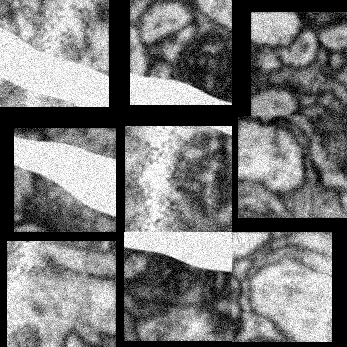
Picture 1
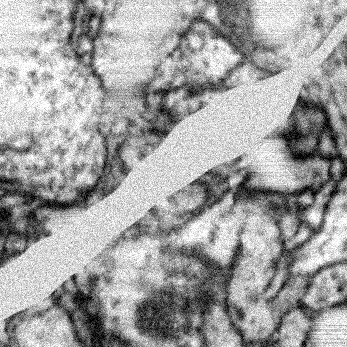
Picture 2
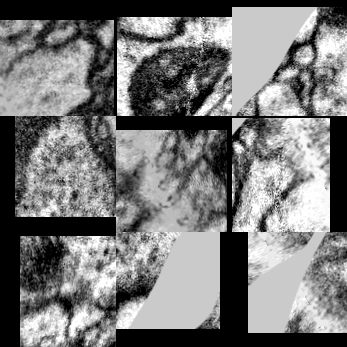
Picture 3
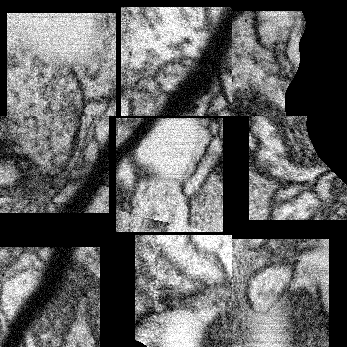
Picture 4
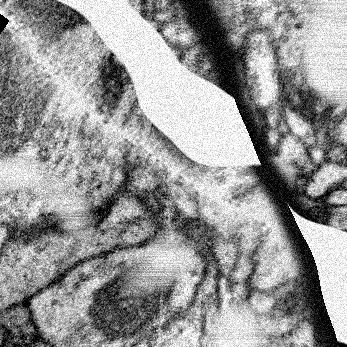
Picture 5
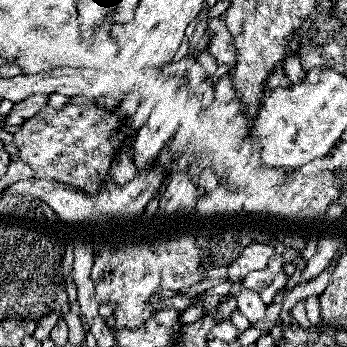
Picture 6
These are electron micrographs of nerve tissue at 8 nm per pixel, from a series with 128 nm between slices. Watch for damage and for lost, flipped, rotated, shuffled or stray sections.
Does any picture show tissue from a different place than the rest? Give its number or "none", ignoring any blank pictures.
6

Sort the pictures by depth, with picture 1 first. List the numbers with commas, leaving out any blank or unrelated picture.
1, 4, 2, 3, 5

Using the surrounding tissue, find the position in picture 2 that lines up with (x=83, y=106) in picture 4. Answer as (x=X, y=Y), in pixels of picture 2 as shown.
(x=97, y=105)

